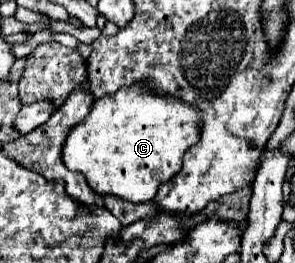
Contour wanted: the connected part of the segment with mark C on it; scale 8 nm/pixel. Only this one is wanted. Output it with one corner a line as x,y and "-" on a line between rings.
137,81
127,89
95,101
87,121
81,121
67,137
63,163
87,177
99,195
115,195
131,203
151,201
161,183
181,169
183,153
201,139
201,111
173,95
161,95

